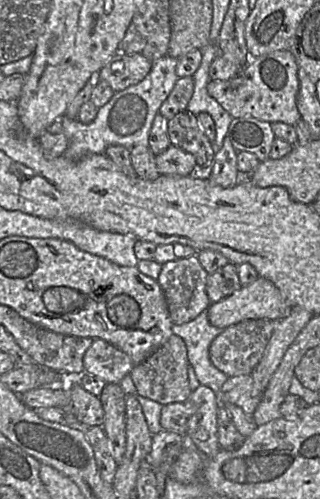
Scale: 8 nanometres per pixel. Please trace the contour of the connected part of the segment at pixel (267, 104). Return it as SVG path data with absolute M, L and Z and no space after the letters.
M286 49L251 59L236 76L227 81L210 81L207 85L207 92L234 119L242 117L254 117L270 124L282 122L293 126L295 126L301 119L296 104L296 98L299 92L297 64L293 54Z

